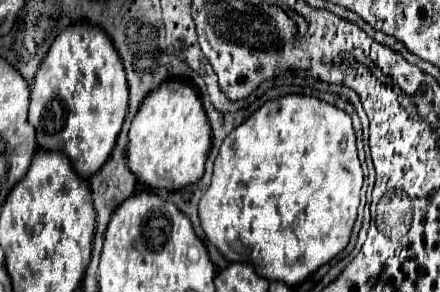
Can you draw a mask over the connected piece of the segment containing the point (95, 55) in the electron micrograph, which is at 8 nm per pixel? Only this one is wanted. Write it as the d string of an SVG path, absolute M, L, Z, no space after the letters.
M73 23L69 25L51 45L45 55L31 89L31 107L29 107L29 123L37 129L37 143L41 149L53 149L65 153L75 167L77 175L89 179L101 165L109 159L113 145L117 141L117 133L121 131L125 113L127 113L127 77L121 63L119 53L115 51L109 35L97 25L89 23Z

